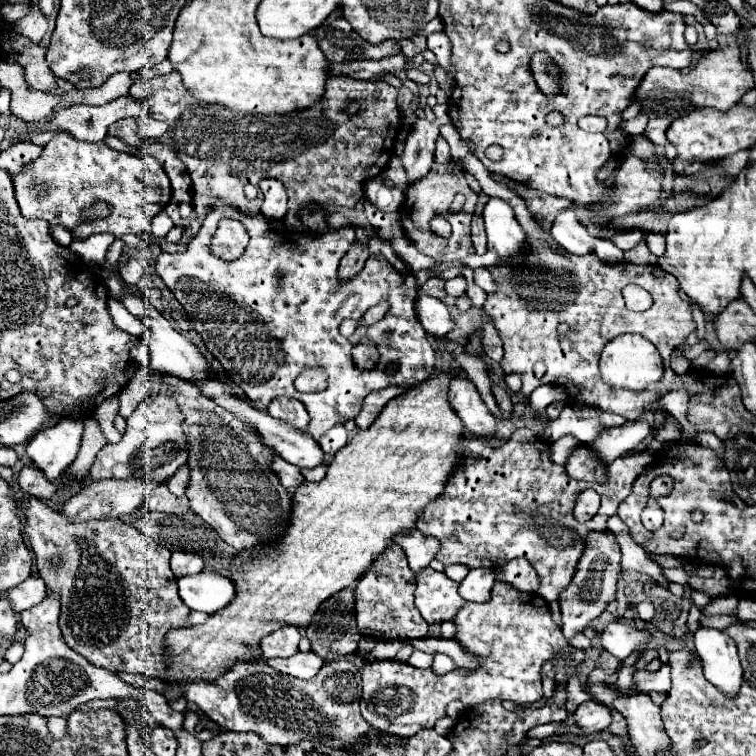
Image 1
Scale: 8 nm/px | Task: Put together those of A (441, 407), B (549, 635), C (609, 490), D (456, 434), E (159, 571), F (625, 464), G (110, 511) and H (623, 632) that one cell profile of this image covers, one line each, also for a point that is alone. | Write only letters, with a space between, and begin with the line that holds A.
A D
B
C F
E
G
H

